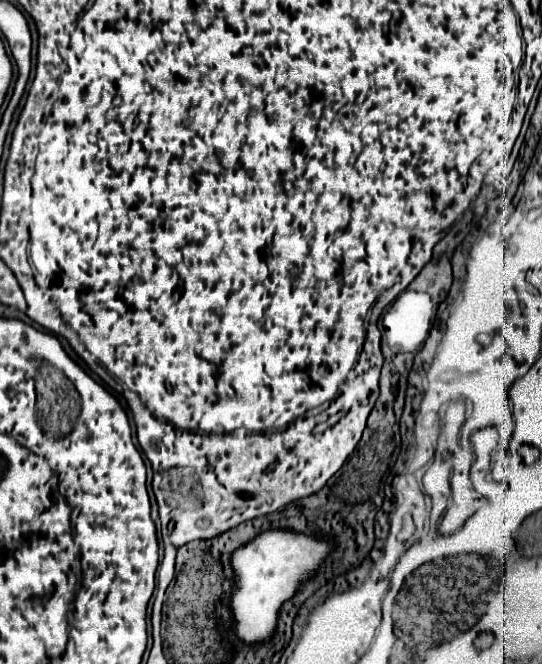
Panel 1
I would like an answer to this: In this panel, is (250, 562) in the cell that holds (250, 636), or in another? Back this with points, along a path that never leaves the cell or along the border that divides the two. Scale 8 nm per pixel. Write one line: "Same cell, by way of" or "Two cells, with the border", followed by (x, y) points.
Same cell, by way of (254, 599)

